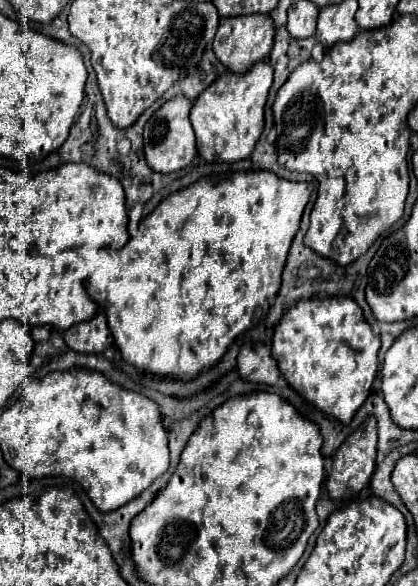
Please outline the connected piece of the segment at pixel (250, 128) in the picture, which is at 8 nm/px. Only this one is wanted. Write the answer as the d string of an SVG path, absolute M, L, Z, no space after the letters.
M260 61L258 65L254 65L252 71L240 75L240 73L224 73L220 75L192 105L192 111L190 111L190 121L192 121L192 127L194 127L194 133L196 133L196 149L198 149L198 155L208 161L208 163L234 163L234 161L240 161L240 159L246 159L256 141L260 139L262 135L262 129L264 129L264 105L266 105L266 99L268 99L268 89L272 85L272 67L264 61Z

